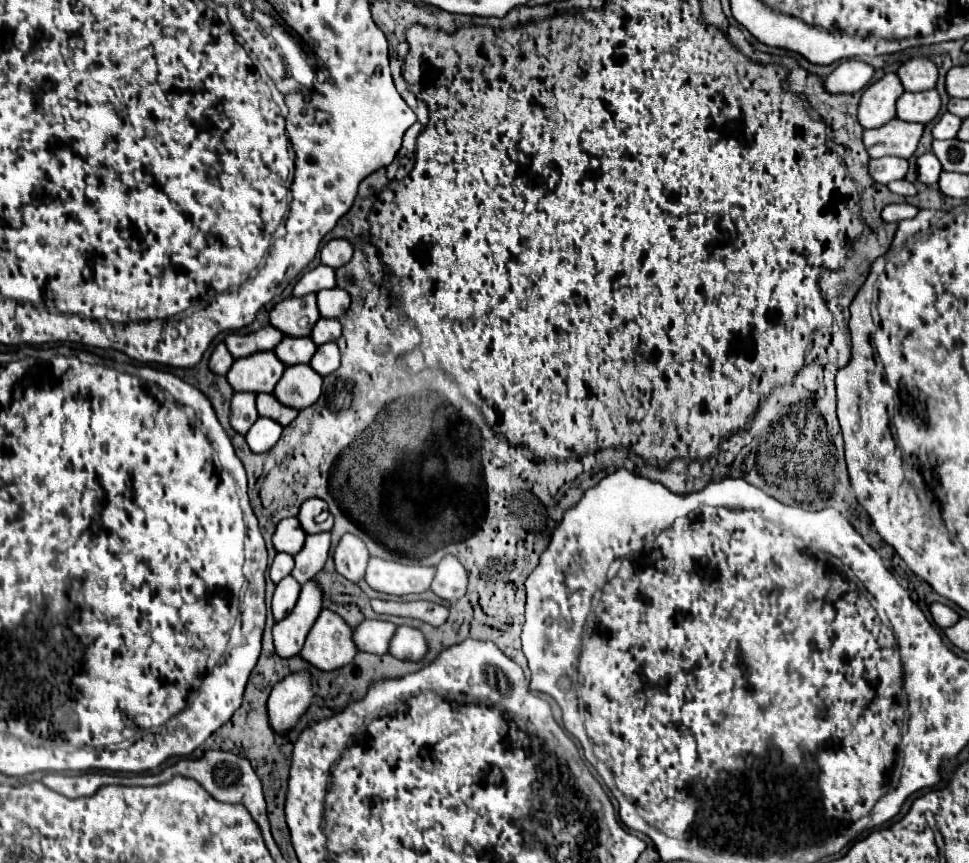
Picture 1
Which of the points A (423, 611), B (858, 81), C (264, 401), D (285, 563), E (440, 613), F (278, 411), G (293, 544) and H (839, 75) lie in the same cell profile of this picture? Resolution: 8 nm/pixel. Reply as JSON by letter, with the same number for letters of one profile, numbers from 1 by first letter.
{"A":1,"B":2,"C":3,"D":4,"E":1,"F":3,"G":5,"H":2}

